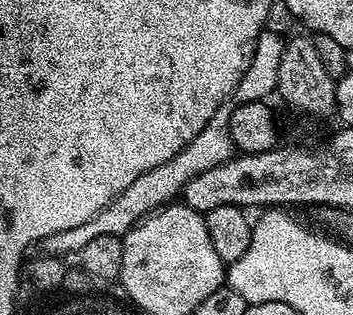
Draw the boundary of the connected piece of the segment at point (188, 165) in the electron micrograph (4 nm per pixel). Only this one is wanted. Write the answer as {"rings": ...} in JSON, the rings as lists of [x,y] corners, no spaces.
{"rings":[[[263,29],[262,33],[258,35],[258,39],[254,41],[254,54],[250,57],[250,63],[244,76],[240,76],[240,84],[236,84],[229,104],[221,106],[212,116],[212,120],[208,120],[208,124],[204,124],[204,128],[200,128],[200,132],[196,132],[192,141],[179,154],[172,156],[172,160],[168,160],[168,164],[160,164],[160,168],[152,168],[152,172],[144,172],[144,176],[132,180],[132,184],[128,184],[128,188],[124,188],[124,192],[120,192],[120,196],[116,196],[116,200],[107,204],[95,218],[88,220],[88,224],[76,224],[76,228],[56,232],[51,238],[46,239],[44,246],[51,255],[67,256],[66,254],[70,254],[70,256],[74,256],[84,248],[84,244],[88,244],[88,240],[92,240],[96,236],[127,234],[147,214],[152,214],[163,206],[171,205],[181,195],[188,180],[200,176],[200,172],[208,172],[208,168],[216,168],[216,164],[224,164],[230,158],[235,157],[236,151],[232,144],[232,132],[230,131],[230,117],[234,107],[269,99],[269,94],[273,95],[278,88],[280,56],[284,56],[286,42],[276,31],[270,29]]]}

